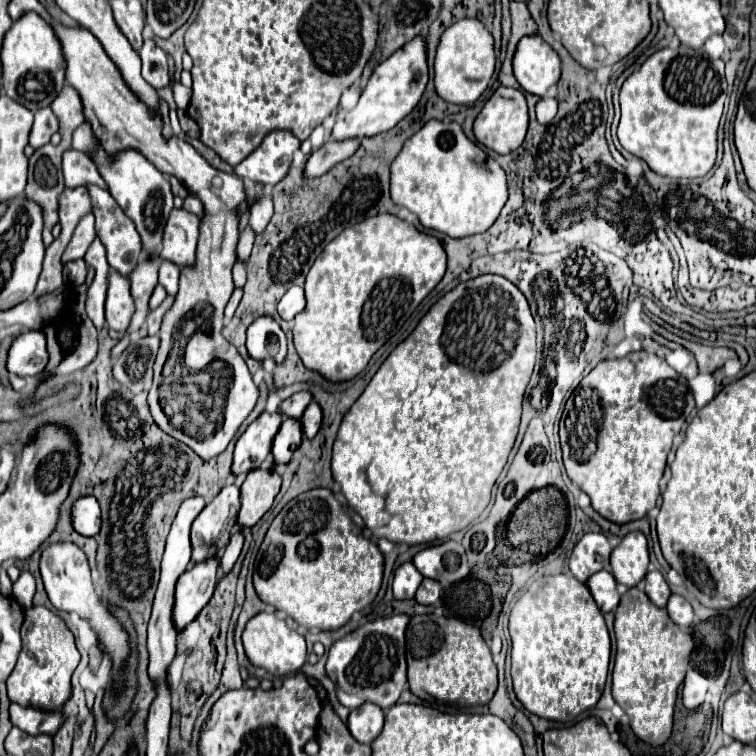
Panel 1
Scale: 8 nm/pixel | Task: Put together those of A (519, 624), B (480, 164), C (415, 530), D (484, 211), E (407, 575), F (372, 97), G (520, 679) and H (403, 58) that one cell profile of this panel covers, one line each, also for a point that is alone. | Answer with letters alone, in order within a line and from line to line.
A G
B D
C
E
F H

